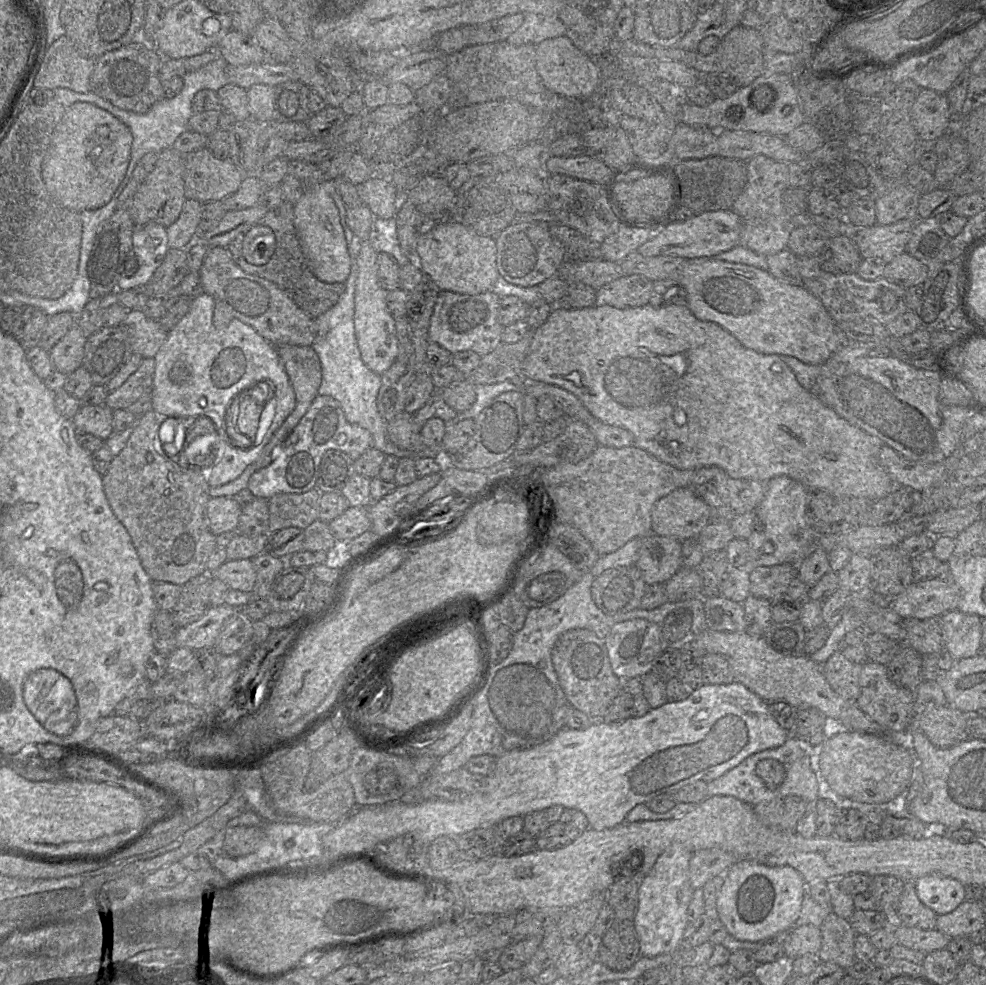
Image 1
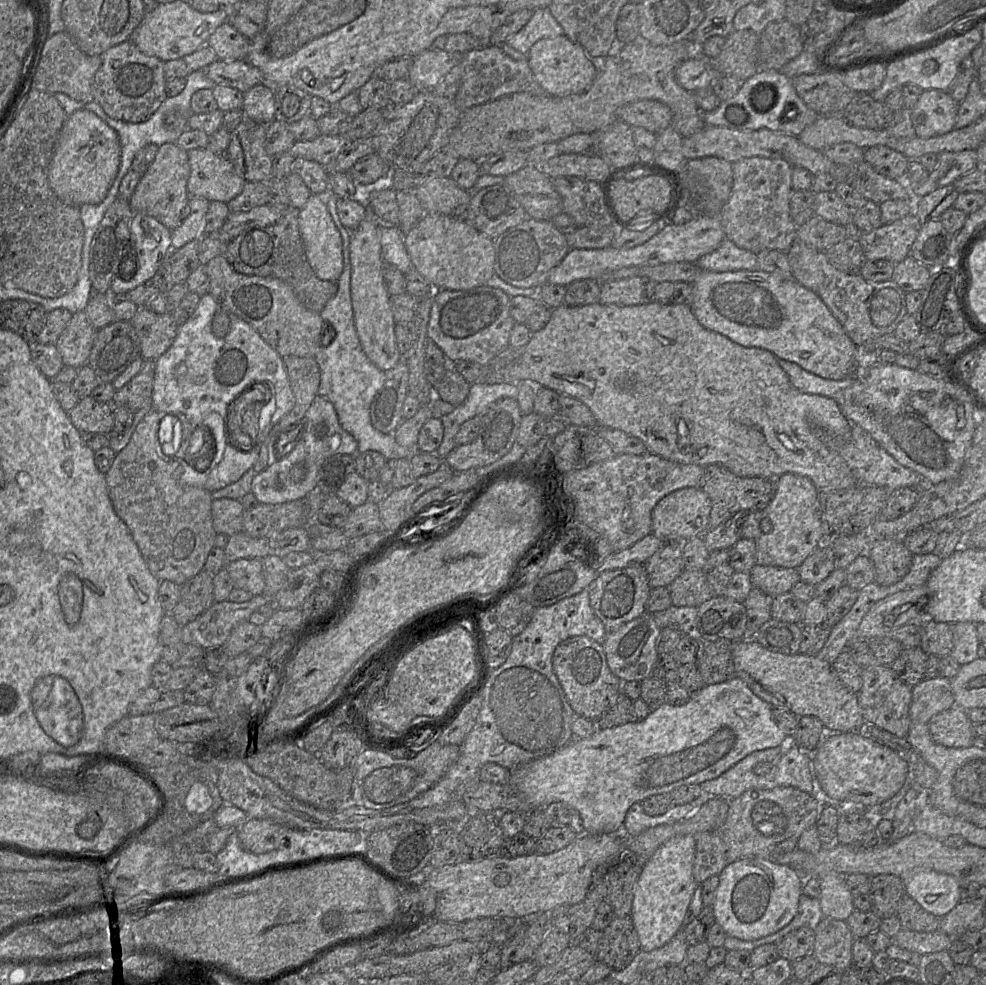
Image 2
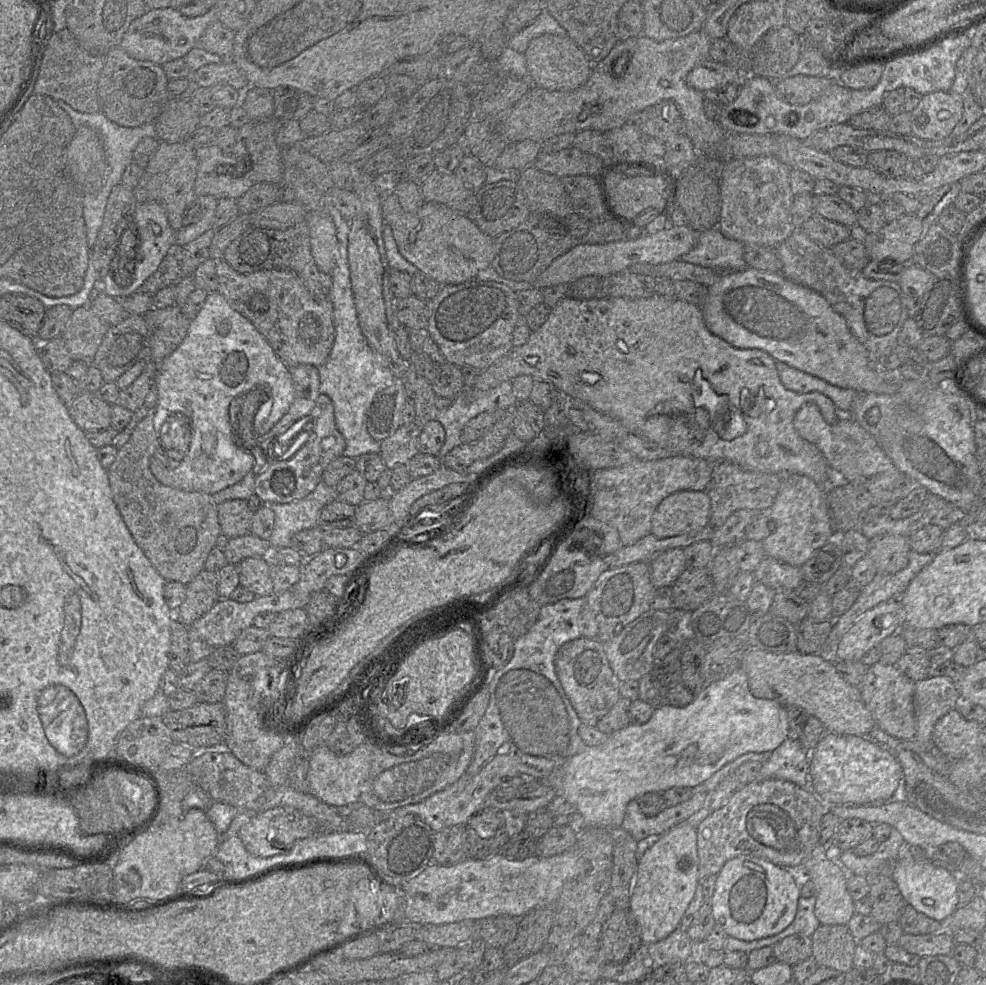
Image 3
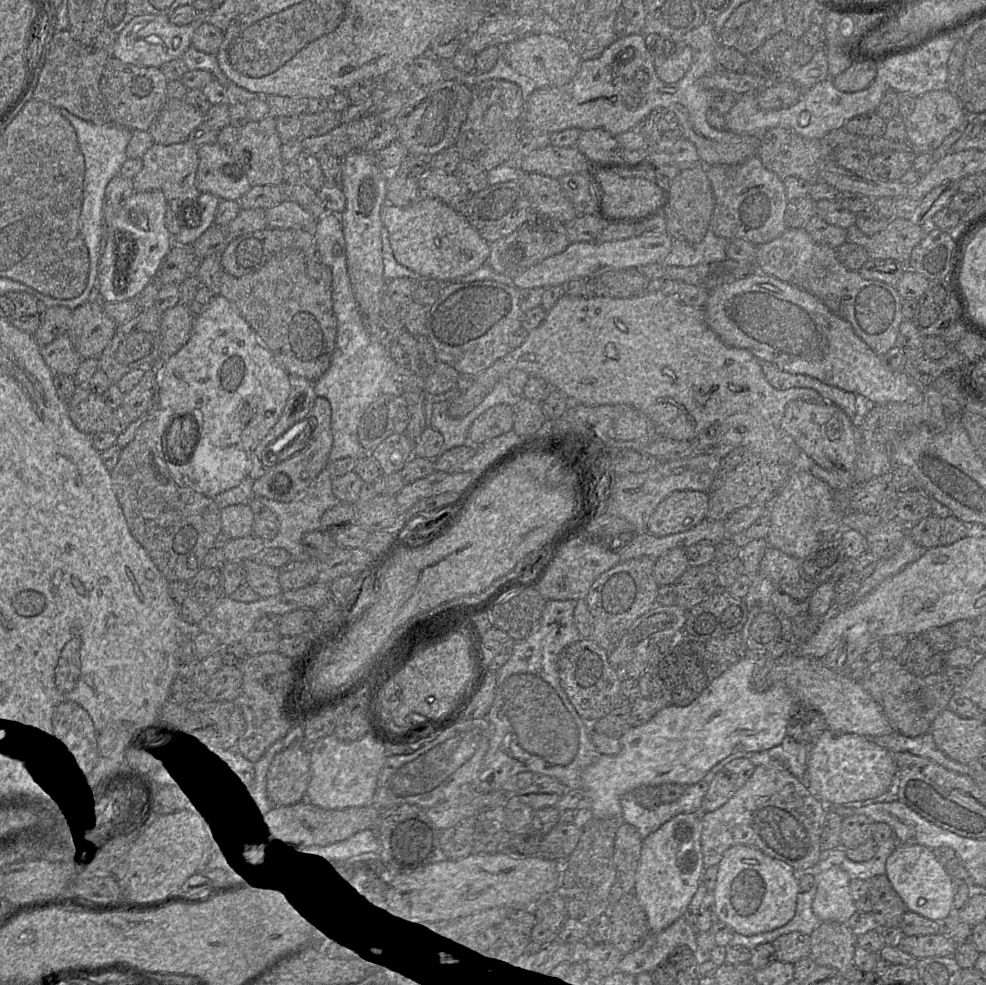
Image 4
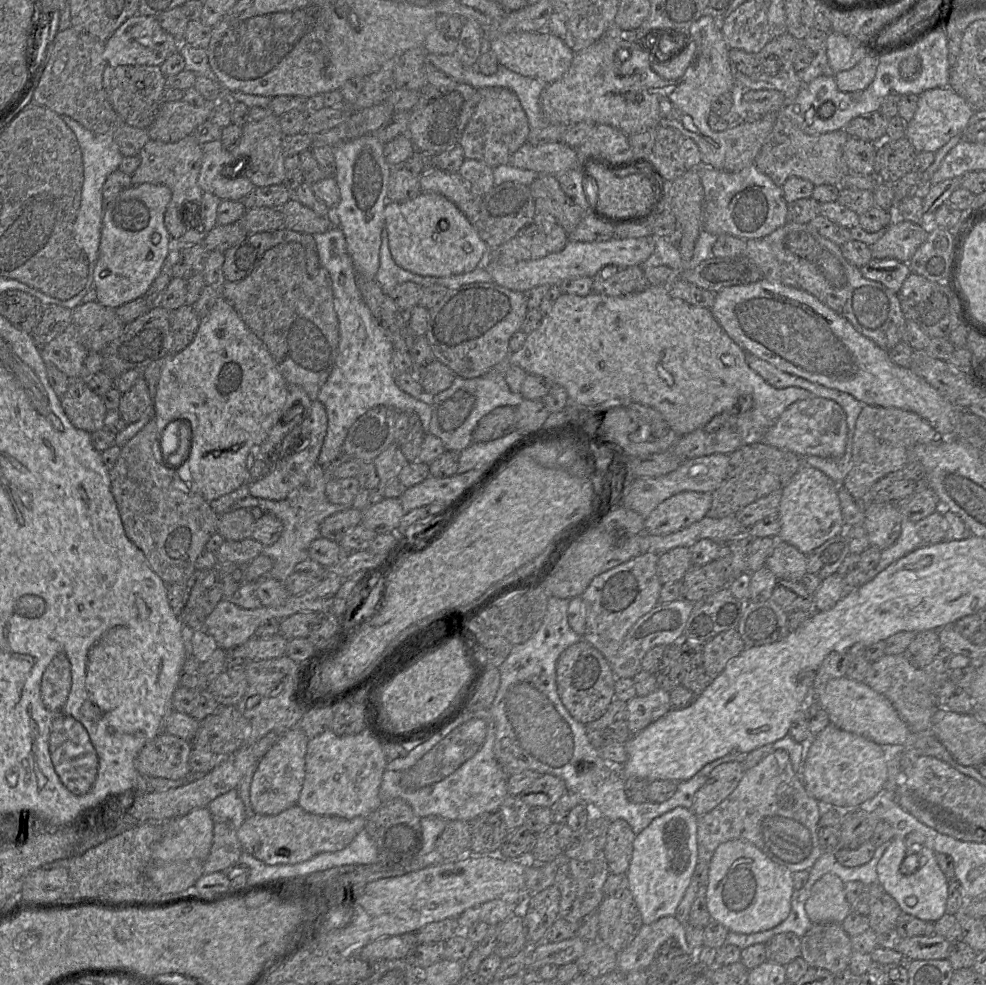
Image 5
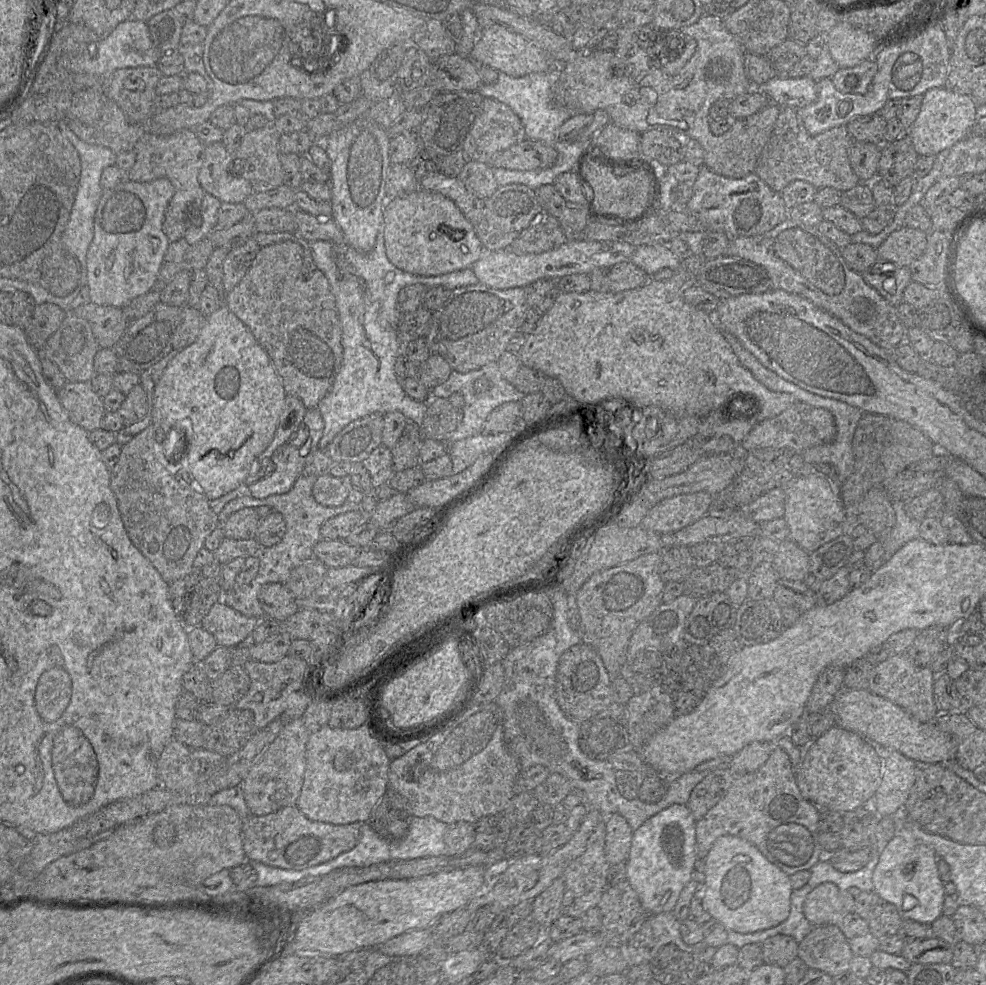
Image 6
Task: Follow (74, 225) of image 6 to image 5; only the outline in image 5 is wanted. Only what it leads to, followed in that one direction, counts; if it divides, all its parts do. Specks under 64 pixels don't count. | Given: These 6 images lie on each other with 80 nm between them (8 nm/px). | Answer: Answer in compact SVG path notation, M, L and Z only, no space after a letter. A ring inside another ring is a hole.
M60 115L66 125L74 132L81 152L84 169L84 183L81 192L81 203L74 224L74 237L77 245L81 247L89 260L91 272L91 288L93 288L93 272L99 255L101 240L102 219L104 213L103 185L110 173L119 169L123 155L110 134L95 134L79 122L67 115Z

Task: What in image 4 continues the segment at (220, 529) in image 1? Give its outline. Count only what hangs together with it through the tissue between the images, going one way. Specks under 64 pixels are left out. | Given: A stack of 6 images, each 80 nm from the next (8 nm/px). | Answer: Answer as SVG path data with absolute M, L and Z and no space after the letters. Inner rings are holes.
M248 503L236 504L220 510L221 533L229 539L253 535L255 516Z

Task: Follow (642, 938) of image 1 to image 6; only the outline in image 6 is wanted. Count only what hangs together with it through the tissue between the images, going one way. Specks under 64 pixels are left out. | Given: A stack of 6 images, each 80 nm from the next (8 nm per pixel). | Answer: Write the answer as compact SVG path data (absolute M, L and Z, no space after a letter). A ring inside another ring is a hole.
M674 804L633 831L627 863L627 881L650 914L672 912L684 887L692 881L696 854L696 822L686 805Z

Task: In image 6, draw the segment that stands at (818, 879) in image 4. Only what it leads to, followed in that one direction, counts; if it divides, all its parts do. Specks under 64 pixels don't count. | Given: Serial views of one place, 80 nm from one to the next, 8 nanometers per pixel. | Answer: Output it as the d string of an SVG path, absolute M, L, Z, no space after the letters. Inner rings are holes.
M825 882L814 888L804 902L804 915L815 927L822 925L838 925L845 917L843 895L839 888Z

